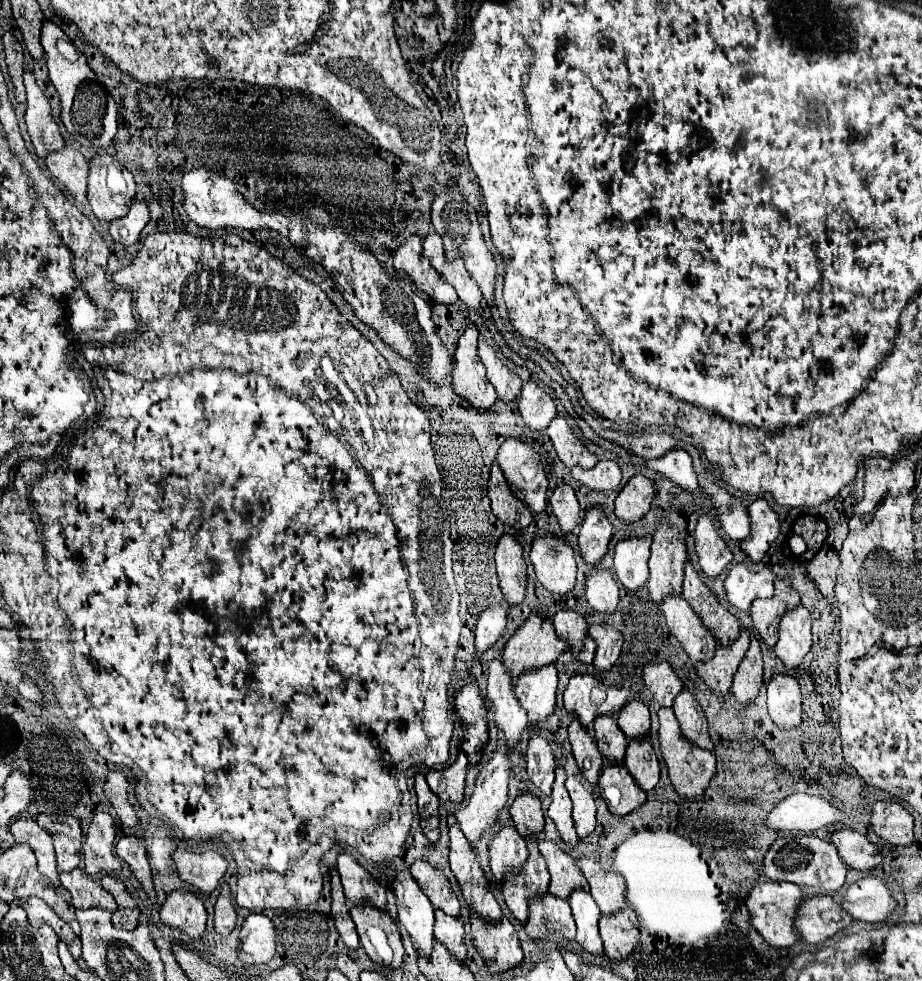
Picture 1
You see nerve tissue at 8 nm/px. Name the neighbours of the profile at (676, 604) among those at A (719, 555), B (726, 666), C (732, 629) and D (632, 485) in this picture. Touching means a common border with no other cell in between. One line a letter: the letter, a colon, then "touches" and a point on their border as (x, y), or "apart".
A: apart
B: touches (709, 658)
C: touches (698, 617)
D: apart

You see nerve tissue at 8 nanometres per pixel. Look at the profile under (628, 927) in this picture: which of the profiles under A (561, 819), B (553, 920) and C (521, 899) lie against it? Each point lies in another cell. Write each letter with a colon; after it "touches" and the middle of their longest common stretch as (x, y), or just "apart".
A: apart
B: apart
C: apart

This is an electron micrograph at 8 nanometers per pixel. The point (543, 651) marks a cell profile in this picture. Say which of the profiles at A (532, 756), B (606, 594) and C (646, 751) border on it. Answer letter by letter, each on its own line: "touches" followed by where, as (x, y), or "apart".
A: apart
B: apart
C: apart

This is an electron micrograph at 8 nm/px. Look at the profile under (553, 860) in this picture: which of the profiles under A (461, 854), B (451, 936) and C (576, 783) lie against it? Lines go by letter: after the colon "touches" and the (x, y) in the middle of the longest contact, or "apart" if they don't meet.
A: apart
B: apart
C: apart

